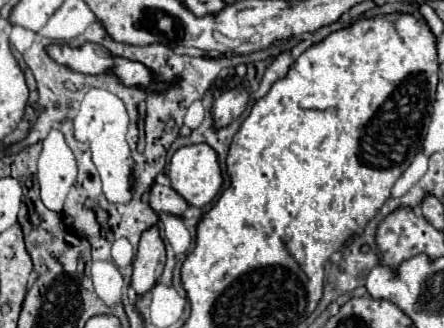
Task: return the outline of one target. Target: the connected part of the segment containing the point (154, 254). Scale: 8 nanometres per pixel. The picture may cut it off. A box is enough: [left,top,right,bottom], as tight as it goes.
[131,227,165,295]

